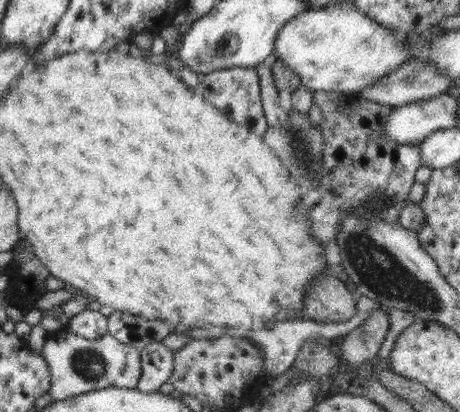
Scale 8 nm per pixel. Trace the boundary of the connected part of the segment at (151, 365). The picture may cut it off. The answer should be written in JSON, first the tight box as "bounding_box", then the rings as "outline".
{"bounding_box":[137,341,174,393],"outline":[[[149,341],[144,348],[139,349],[142,374],[140,375],[137,390],[153,393],[172,376],[174,368],[174,352],[162,341]]]}

